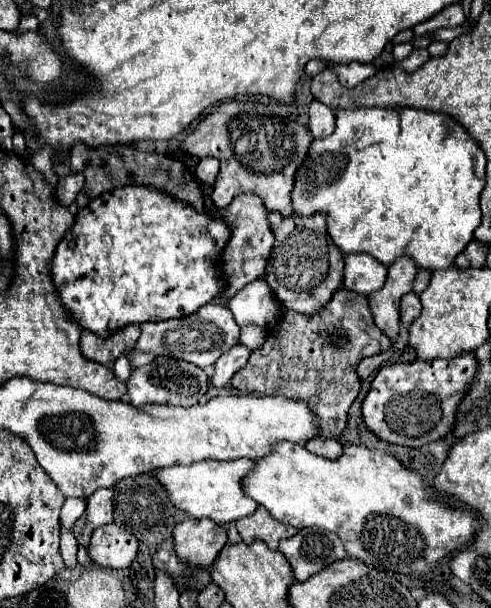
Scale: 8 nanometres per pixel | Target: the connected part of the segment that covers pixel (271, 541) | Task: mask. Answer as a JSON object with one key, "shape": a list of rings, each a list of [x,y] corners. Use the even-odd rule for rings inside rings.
{"shape":[[[263,506],[253,516],[245,520],[237,520],[237,530],[245,544],[253,544],[255,540],[265,542],[271,550],[277,550],[279,540],[287,538],[287,526],[277,522]]]}

